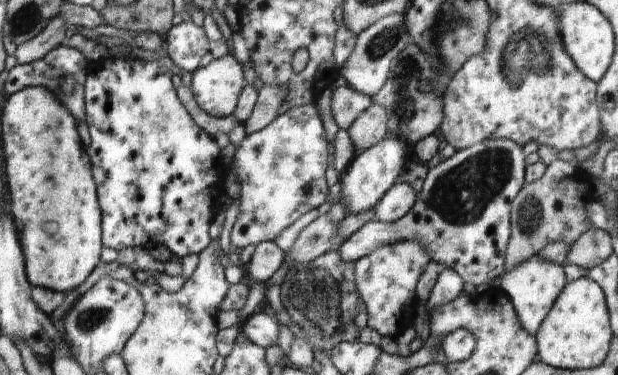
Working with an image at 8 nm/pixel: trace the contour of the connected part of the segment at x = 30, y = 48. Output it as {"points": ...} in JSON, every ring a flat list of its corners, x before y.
{"points":[[59,16,56,17,44,32,26,44,20,45,16,51,17,62,20,65,34,64,52,52,65,38,68,25]]}

